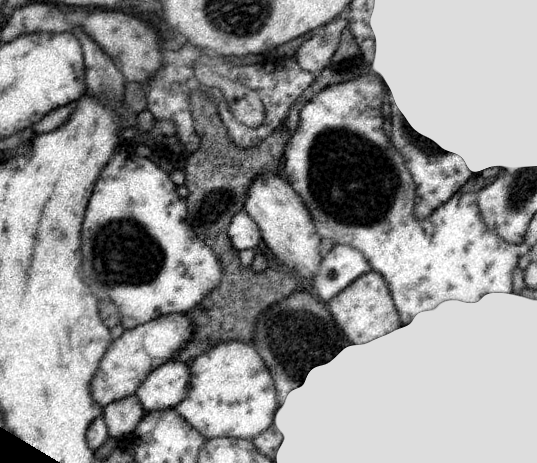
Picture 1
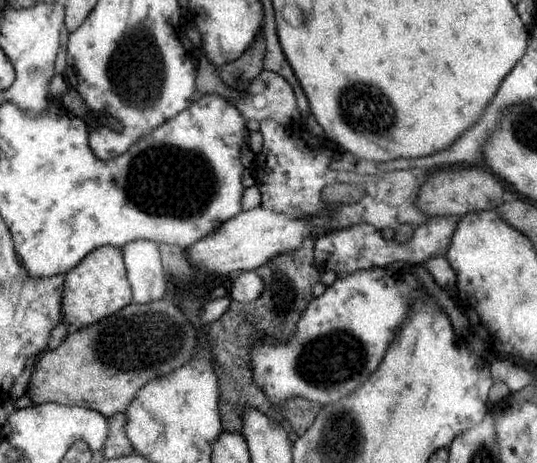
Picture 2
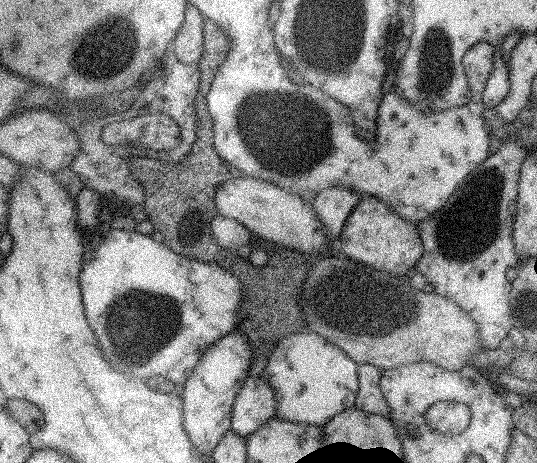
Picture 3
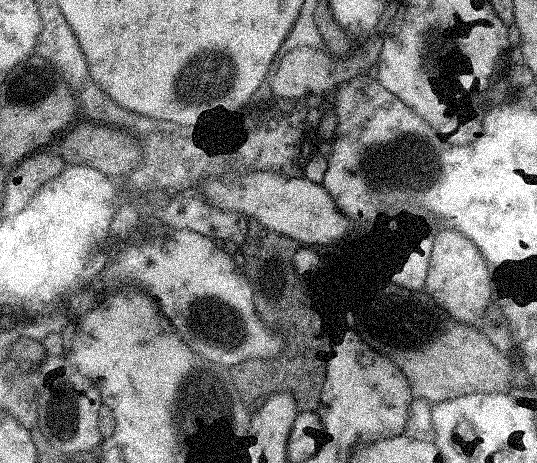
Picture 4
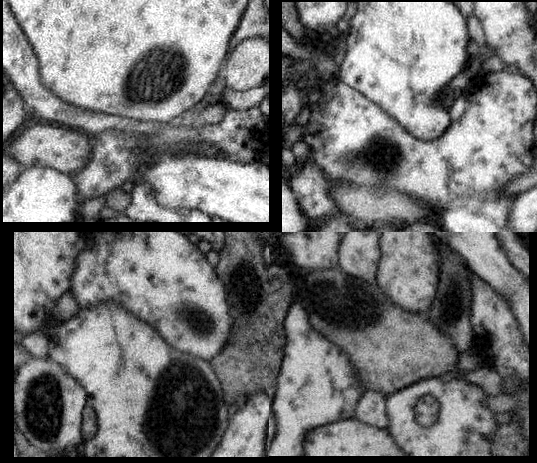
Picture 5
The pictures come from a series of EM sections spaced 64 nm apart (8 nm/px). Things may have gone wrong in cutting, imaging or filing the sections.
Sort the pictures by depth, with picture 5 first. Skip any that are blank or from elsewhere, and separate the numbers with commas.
5, 4, 2, 1, 3

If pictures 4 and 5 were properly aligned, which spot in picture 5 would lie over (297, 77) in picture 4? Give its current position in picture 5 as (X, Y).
(251, 65)

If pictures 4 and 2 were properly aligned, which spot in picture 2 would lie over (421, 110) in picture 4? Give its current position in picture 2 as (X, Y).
(150, 129)

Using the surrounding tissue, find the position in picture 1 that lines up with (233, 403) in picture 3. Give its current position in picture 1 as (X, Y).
(157, 372)

